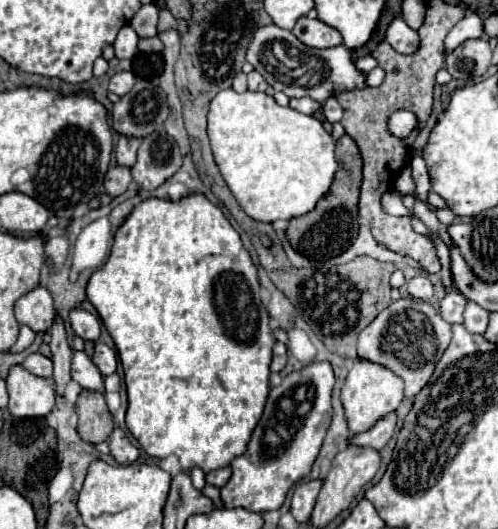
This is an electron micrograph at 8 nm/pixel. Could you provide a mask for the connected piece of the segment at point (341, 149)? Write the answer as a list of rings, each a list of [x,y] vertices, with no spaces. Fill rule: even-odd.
[[[344,134],[336,142],[336,160],[338,172],[334,176],[330,192],[316,204],[316,208],[304,216],[292,218],[286,230],[290,244],[310,260],[328,260],[352,246],[358,236],[358,198],[360,198],[360,184],[362,184],[362,156],[358,144]]]

